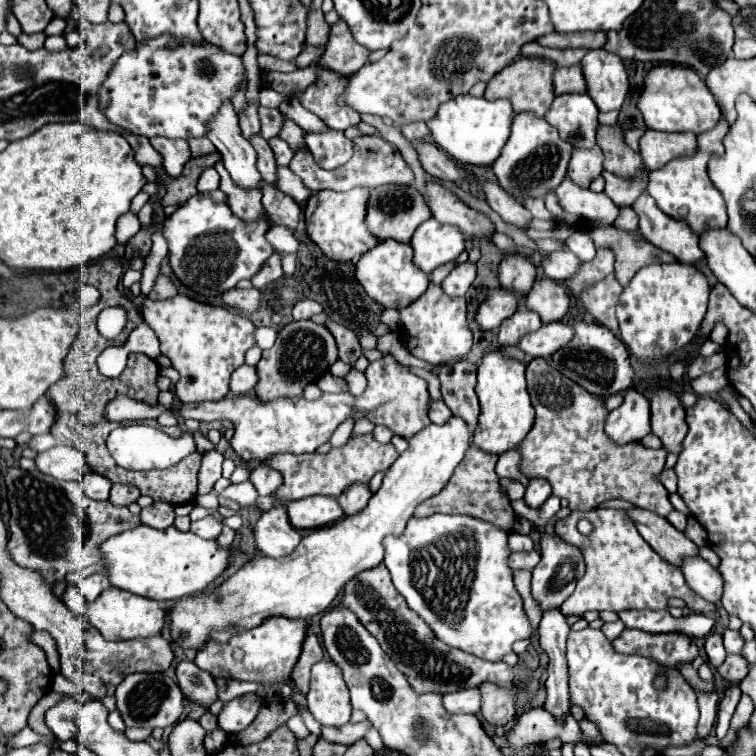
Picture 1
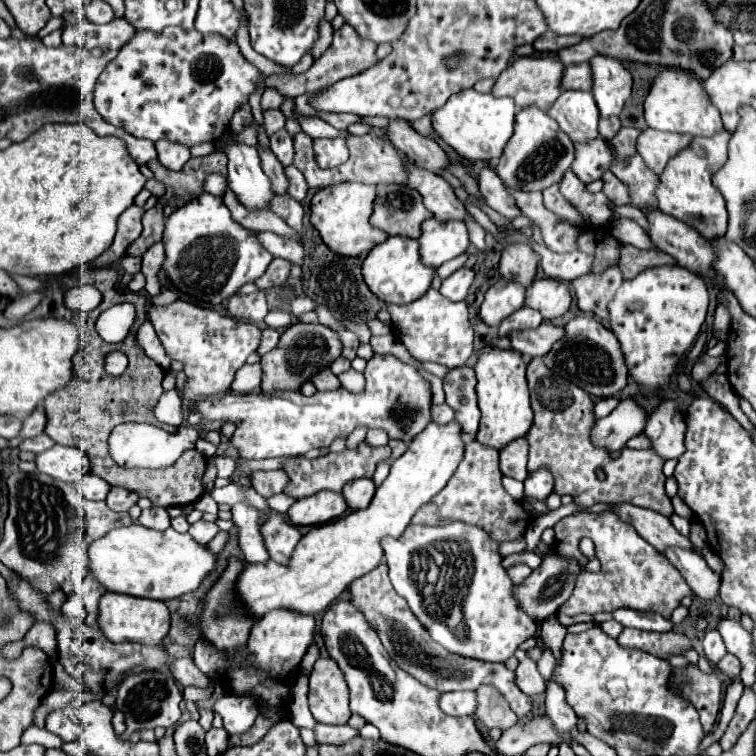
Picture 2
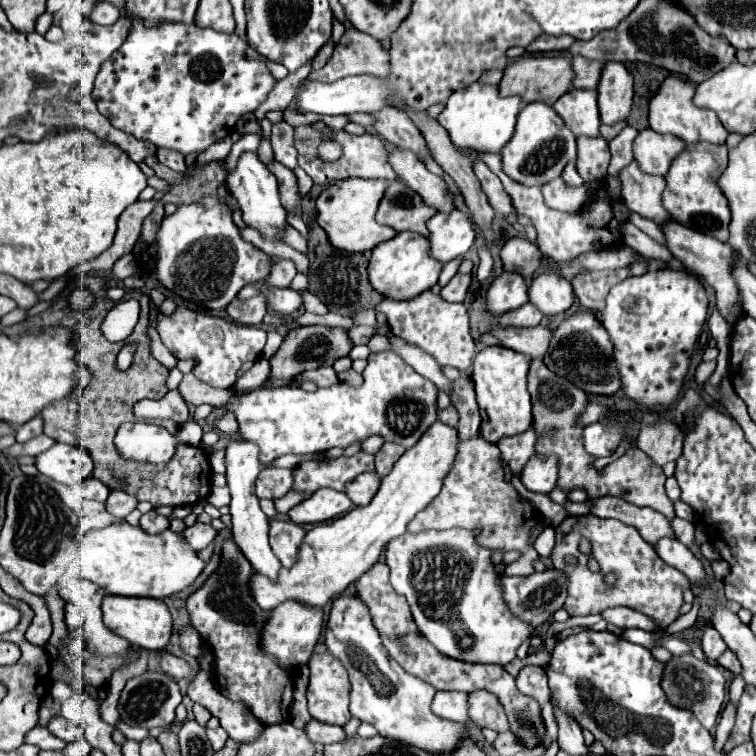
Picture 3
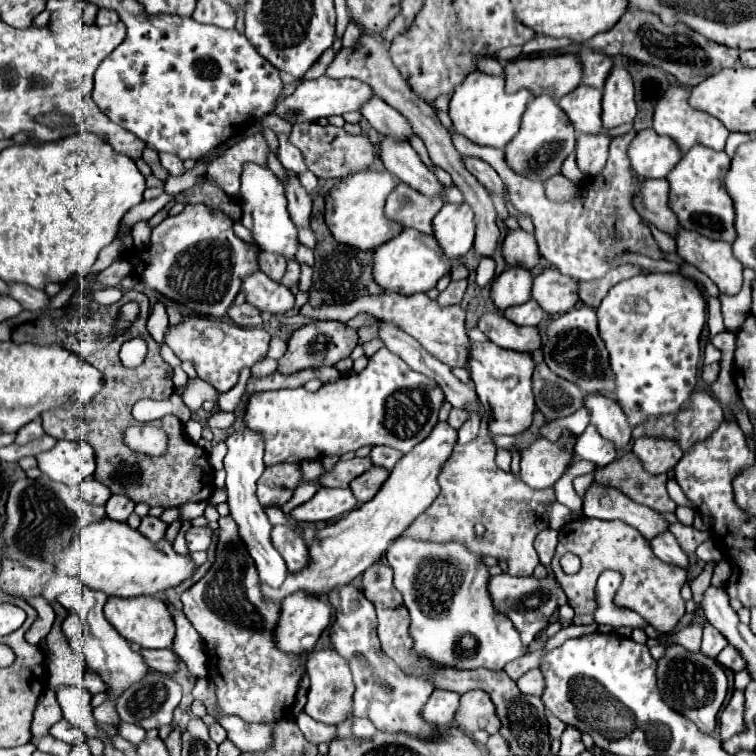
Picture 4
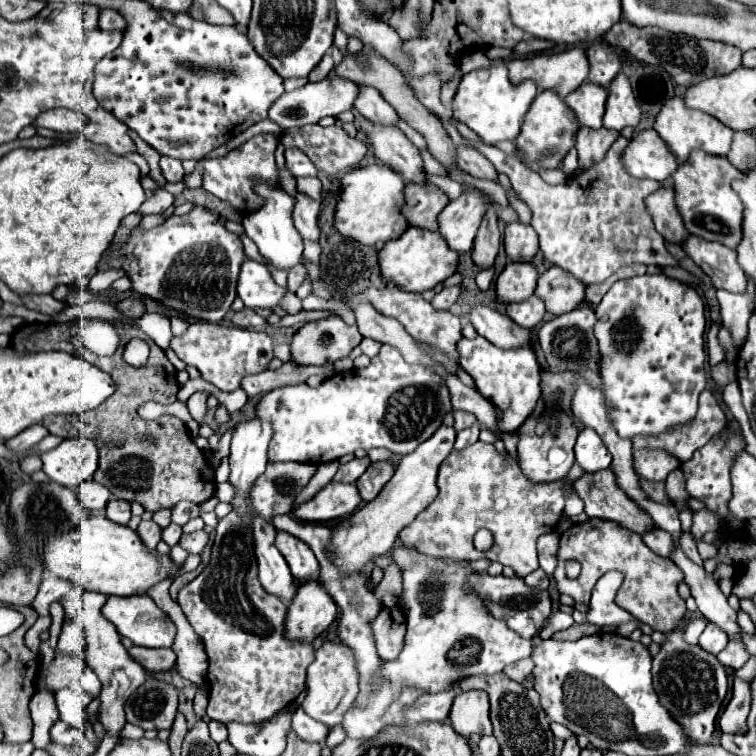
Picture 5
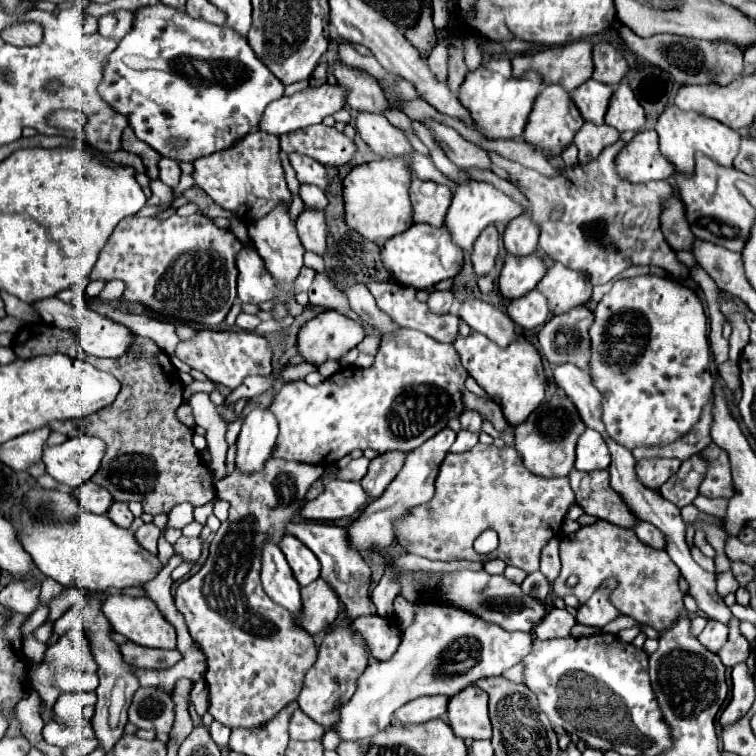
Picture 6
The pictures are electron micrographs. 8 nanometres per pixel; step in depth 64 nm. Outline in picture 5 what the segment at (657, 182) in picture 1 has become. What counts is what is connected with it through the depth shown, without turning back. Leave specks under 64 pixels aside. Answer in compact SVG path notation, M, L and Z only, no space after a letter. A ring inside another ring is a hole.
M700 148L692 150L692 160L688 160L688 164L678 166L672 174L676 208L690 234L736 248L742 238L742 204L730 188L730 182L736 176L740 176L740 172L726 158L708 156L708 152L700 152Z

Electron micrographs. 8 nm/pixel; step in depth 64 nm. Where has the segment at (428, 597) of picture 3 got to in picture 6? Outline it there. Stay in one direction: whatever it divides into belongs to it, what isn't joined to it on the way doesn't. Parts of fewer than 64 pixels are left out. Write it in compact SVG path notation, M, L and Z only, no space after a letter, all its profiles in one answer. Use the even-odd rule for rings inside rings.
M420 600L416 604L414 622L404 630L402 644L398 652L388 662L372 662L364 674L358 678L358 688L350 702L346 702L340 708L340 720L334 726L340 732L342 740L362 740L372 738L376 732L384 730L392 722L392 714L406 702L428 696L428 694L444 694L454 696L472 682L488 676L500 676L514 664L518 664L524 656L528 656L532 648L532 637L526 632L508 632L500 628L498 624L484 624L478 616L472 616L470 612L460 612L460 608L448 608L442 600L438 604L430 604L432 600Z

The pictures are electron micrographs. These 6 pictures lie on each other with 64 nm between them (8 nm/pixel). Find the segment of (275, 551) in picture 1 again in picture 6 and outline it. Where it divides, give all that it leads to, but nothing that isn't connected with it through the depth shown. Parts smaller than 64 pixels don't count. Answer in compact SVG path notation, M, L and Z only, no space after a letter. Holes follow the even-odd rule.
M286 534L284 540L280 540L278 546L284 552L284 556L286 556L286 560L288 560L290 568L294 572L294 578L298 580L300 586L310 584L310 582L314 582L320 576L320 562L292 534Z

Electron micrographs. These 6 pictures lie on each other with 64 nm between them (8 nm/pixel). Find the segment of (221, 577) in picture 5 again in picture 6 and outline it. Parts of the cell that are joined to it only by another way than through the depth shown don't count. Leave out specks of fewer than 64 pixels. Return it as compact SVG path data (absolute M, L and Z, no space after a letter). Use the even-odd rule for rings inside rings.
M268 460L266 468L256 474L240 474L234 470L224 480L216 482L216 496L230 502L230 516L220 524L210 544L206 564L176 590L174 602L184 614L192 638L200 644L208 658L209 707L214 720L228 728L256 728L272 720L282 708L296 700L302 690L302 680L308 668L316 662L316 646L310 634L296 626L296 618L272 602L260 584L260 552L266 540L280 542L286 532L286 522L296 516L304 504L304 494L322 476L324 468L288 460Z

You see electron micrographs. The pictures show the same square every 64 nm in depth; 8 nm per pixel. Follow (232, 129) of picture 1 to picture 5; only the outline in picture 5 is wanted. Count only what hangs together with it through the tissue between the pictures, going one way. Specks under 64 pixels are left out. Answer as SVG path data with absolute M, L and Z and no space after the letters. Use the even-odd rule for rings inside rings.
M256 184L256 196L260 196L264 200L264 206L256 208L256 212L250 212L242 220L246 236L254 240L260 254L266 256L276 268L290 270L294 264L300 262L300 256L304 250L302 236L296 232L296 228L292 224L292 198L282 188L268 188L268 184L266 186Z

